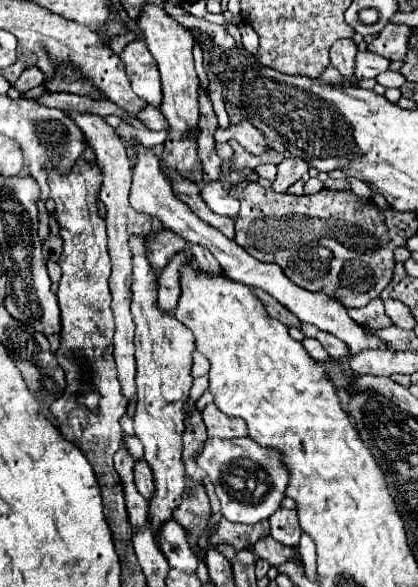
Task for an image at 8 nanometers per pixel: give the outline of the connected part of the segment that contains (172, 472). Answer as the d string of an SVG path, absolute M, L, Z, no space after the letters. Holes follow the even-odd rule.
M162 228L146 238L134 236L130 240L134 252L134 272L132 272L132 316L136 324L136 386L138 386L138 406L134 416L134 430L144 444L144 460L152 468L156 492L148 500L148 524L154 534L160 532L162 524L172 520L172 512L178 508L184 494L184 462L182 462L182 434L184 434L184 402L192 388L192 352L194 336L184 324L174 316L164 316L156 308L156 276L164 270L170 258L186 250L186 240L176 232ZM152 268L154 270L152 270ZM156 272L156 274L154 274Z

